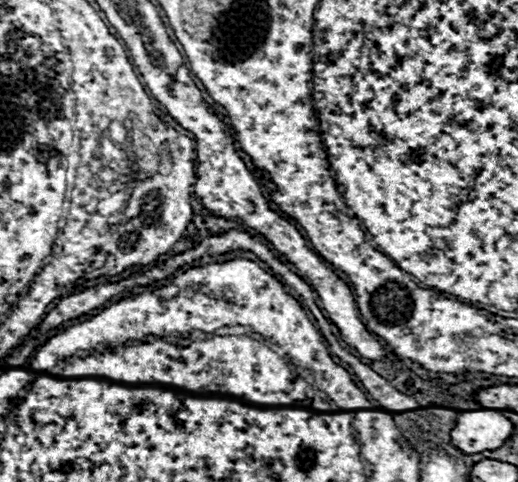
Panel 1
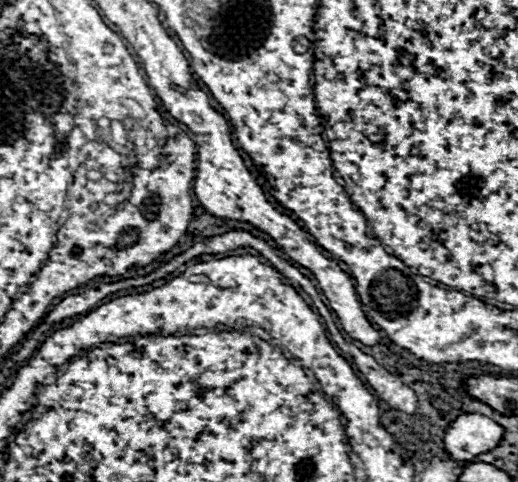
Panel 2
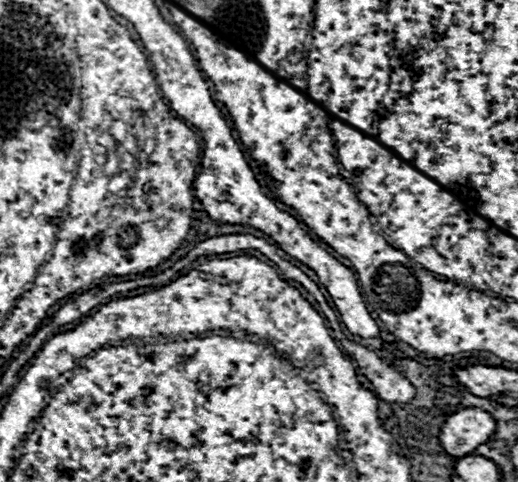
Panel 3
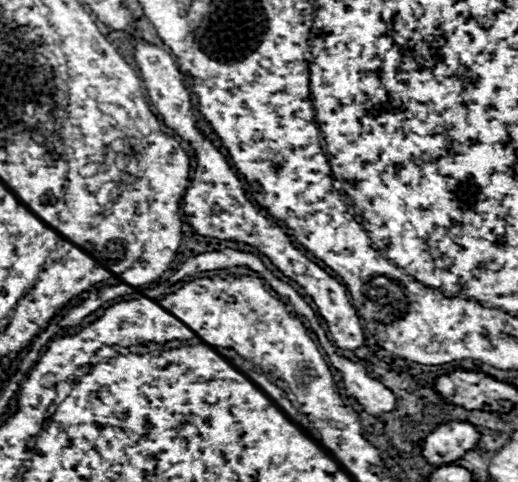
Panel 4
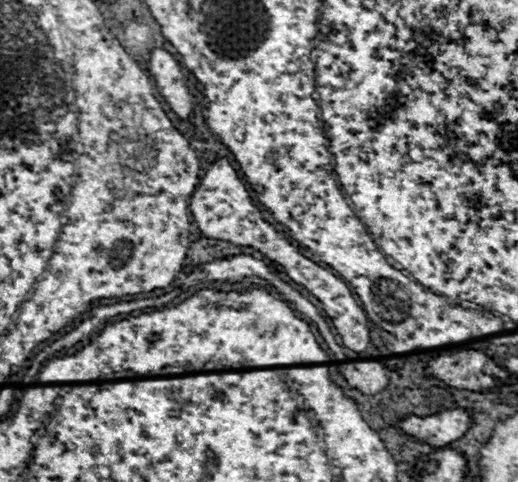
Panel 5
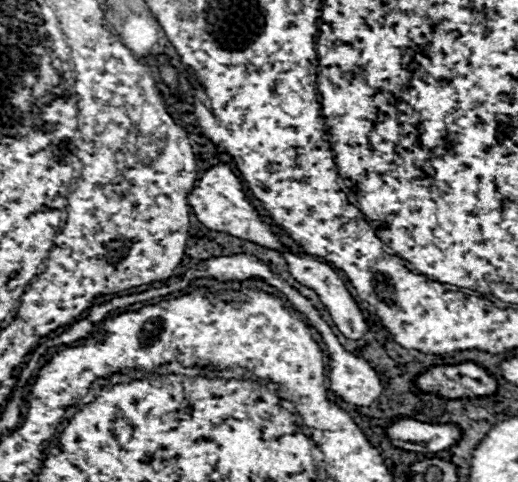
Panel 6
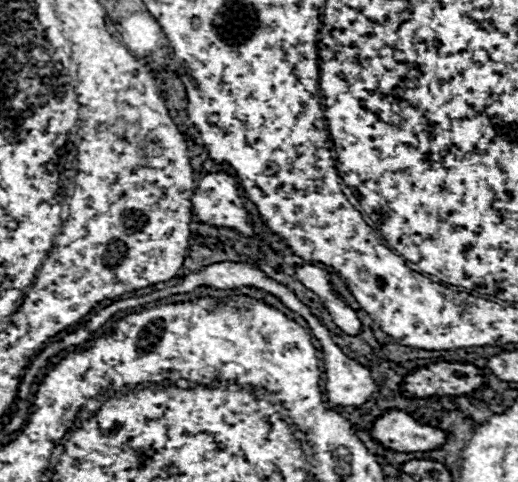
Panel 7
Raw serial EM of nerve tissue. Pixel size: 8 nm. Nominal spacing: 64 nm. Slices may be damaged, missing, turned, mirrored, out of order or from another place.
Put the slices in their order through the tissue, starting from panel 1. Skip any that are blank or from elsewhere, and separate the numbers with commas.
1, 2, 3, 4, 5, 6, 7

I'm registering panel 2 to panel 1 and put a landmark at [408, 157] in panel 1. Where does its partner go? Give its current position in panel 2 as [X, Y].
[409, 152]

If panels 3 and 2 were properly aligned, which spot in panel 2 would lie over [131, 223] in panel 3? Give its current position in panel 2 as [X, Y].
[128, 227]

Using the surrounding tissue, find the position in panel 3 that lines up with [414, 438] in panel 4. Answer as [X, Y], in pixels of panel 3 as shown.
[424, 426]

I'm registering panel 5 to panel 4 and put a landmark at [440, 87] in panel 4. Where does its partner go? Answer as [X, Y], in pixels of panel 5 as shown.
[443, 89]

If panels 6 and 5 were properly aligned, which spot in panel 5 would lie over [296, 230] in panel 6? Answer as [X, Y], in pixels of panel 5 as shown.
[297, 237]

